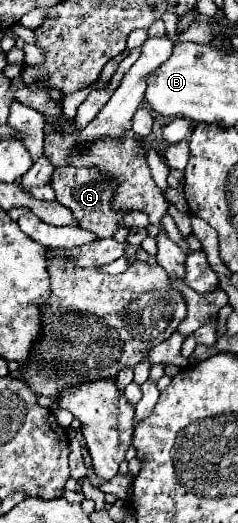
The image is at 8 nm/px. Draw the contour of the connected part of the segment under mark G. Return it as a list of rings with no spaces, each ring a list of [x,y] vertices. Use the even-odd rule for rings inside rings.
[[[59,167],[55,168],[55,173],[51,177],[51,186],[55,191],[55,201],[71,209],[73,219],[81,229],[87,229],[97,235],[97,239],[107,239],[113,237],[115,231],[121,227],[123,217],[129,211],[113,211],[111,201],[115,195],[115,189],[121,181],[105,175],[97,167]]]

